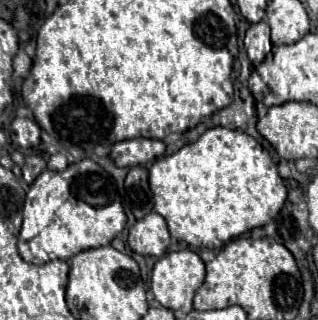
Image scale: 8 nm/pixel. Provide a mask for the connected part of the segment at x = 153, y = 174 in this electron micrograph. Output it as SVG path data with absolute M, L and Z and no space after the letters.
M222 126L206 130L198 142L180 148L176 154L158 158L150 166L150 188L154 194L154 210L164 216L170 234L190 246L210 250L220 250L232 238L272 222L282 210L288 194L270 152L246 132Z

